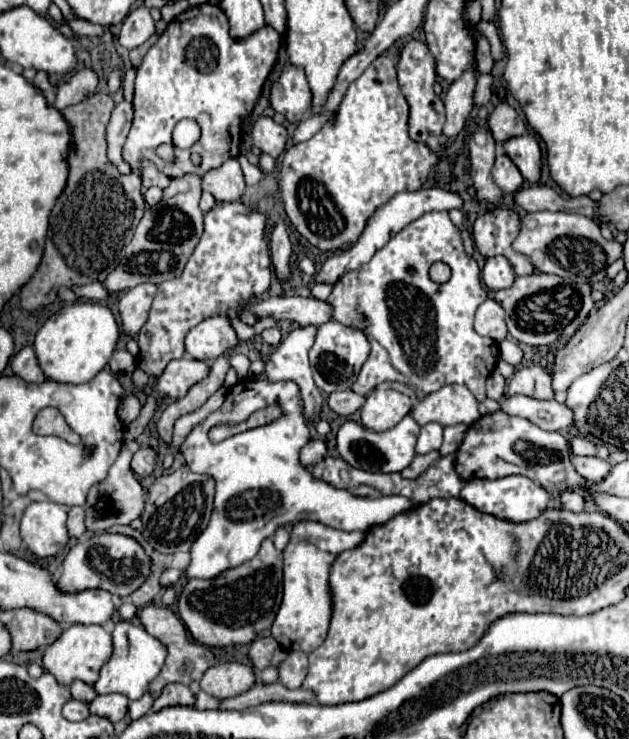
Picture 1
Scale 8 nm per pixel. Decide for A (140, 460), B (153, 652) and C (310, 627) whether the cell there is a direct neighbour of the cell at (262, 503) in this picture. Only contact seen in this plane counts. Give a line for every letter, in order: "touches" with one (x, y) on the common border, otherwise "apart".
A: apart
B: apart
C: touches (328, 525)

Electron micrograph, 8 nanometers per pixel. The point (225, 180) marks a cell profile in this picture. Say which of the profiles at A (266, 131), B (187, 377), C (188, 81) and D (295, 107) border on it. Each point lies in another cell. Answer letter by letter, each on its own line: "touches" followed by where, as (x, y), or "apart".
A: apart
B: apart
C: touches (219, 165)
D: apart

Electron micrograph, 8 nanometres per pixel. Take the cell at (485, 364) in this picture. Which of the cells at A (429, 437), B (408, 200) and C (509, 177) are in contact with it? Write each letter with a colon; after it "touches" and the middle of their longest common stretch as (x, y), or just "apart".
A: apart
B: touches (389, 240)
C: apart

